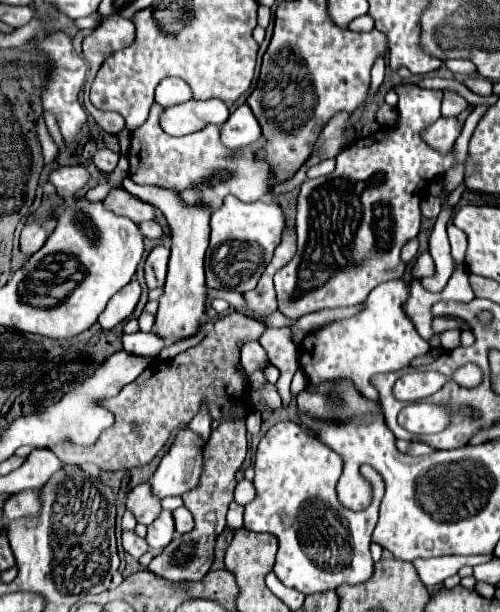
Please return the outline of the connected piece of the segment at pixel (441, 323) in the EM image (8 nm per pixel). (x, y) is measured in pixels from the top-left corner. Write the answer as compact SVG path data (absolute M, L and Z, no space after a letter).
M443 316L443 318L435 318L433 320L433 330L437 334L445 332L445 330L461 330L461 322L457 318L451 318L451 316Z

